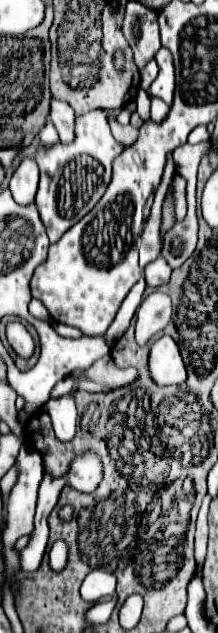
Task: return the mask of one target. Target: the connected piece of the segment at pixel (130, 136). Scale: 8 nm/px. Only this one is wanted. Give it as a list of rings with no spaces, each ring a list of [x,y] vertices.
[[[113,117],[109,119],[109,123],[111,123],[111,131],[113,131],[115,139],[119,139],[119,143],[123,143],[123,147],[131,147],[131,145],[137,141],[139,129],[135,129],[135,127],[131,127],[131,125],[127,125],[127,127],[117,125]]]

